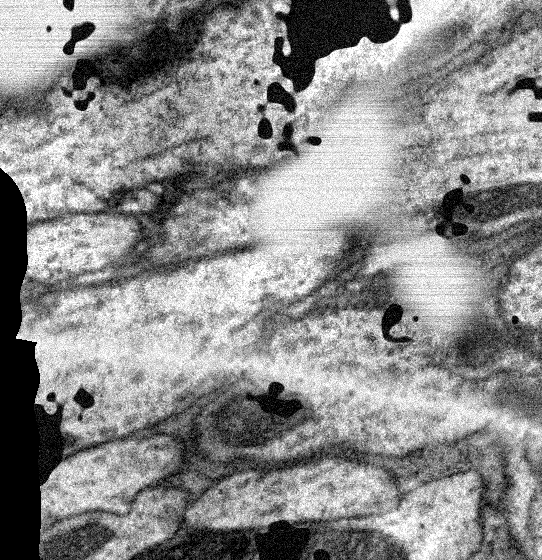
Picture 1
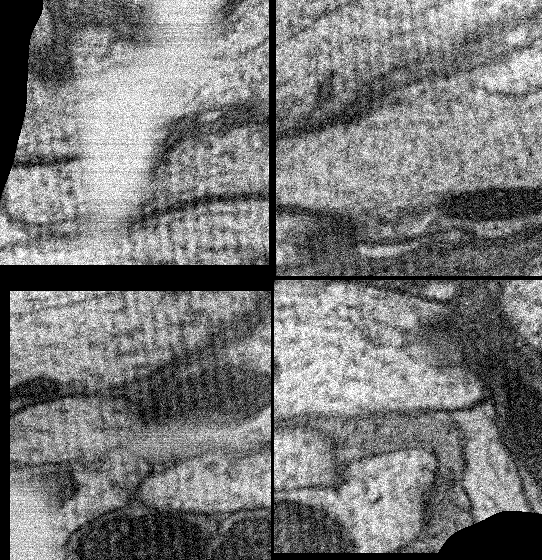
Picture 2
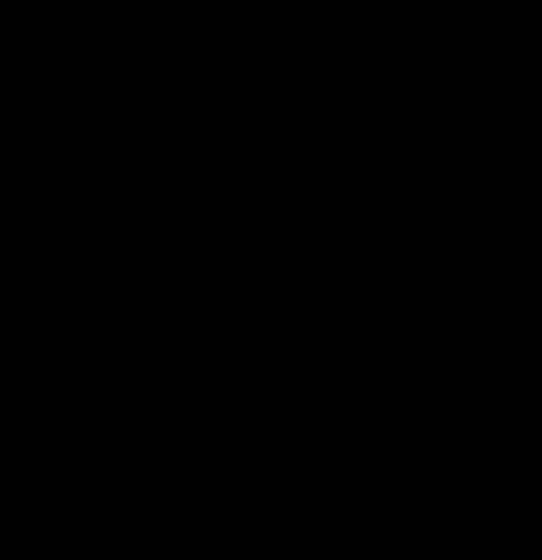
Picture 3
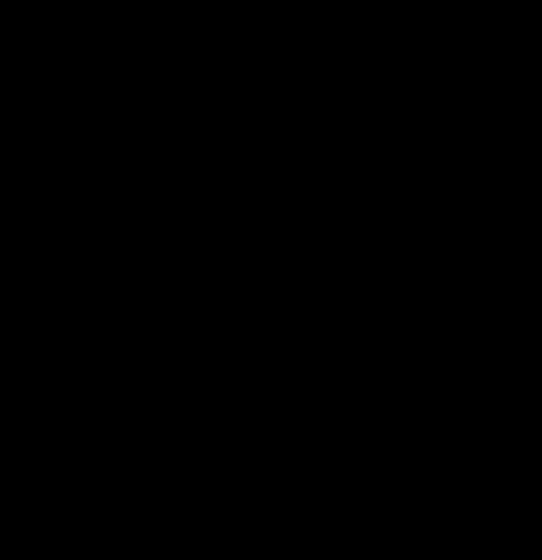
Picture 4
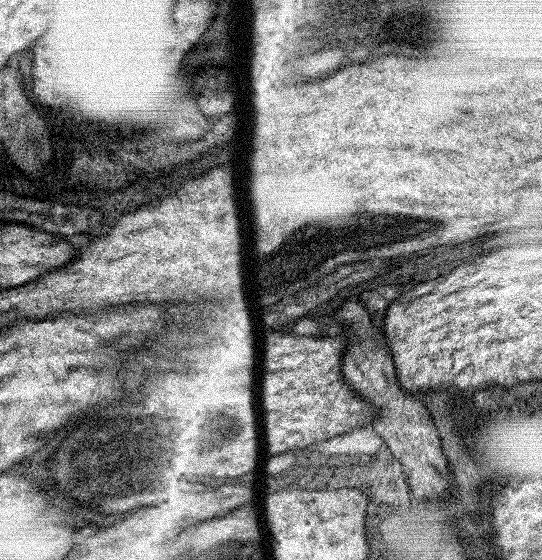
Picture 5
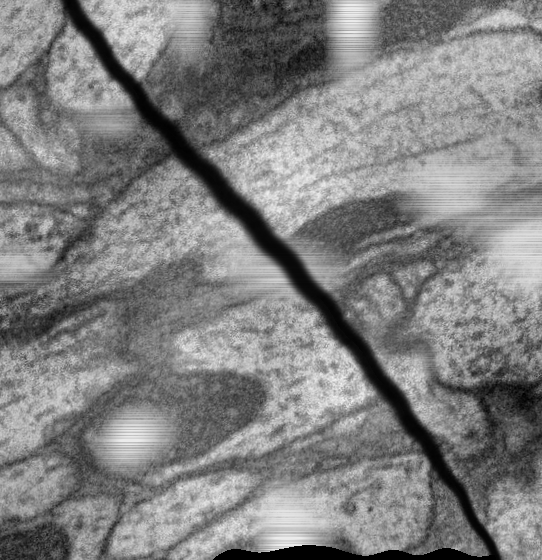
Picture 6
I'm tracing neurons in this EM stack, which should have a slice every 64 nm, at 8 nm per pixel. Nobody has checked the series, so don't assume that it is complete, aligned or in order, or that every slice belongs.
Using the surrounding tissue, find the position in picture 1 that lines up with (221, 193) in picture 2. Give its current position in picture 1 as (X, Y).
(222, 247)

